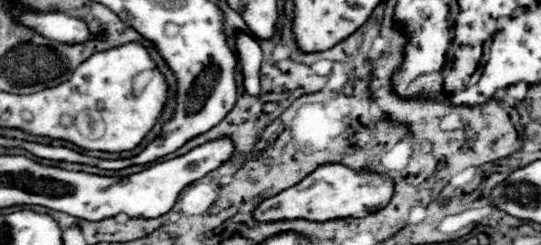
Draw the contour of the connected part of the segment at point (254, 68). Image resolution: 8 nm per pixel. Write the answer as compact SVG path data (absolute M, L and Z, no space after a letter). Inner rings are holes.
M243 31L233 33L237 43L237 57L241 63L243 73L243 85L249 95L259 95L259 69L261 69L261 47L257 45L257 39L253 35L247 35Z

